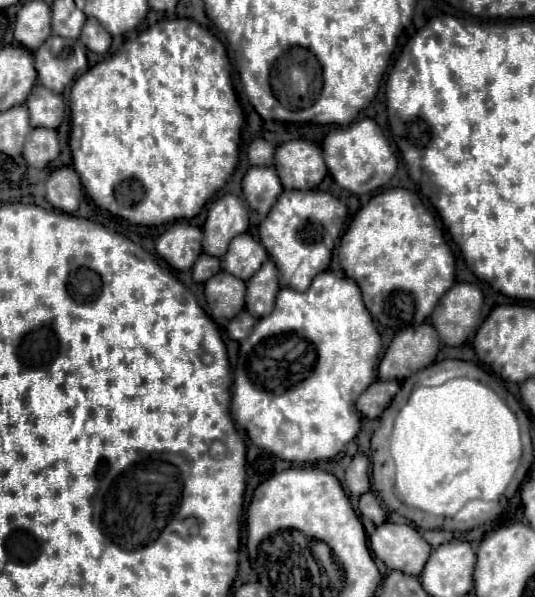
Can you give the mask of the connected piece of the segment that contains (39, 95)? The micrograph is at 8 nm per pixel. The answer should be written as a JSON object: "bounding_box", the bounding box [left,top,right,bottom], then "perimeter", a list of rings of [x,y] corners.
{"bounding_box":[27,87,65,129],"perimeter":[[[33,87],[31,95],[27,97],[27,109],[31,117],[31,127],[47,127],[57,129],[65,115],[65,103],[61,95],[47,91],[45,87]]]}

